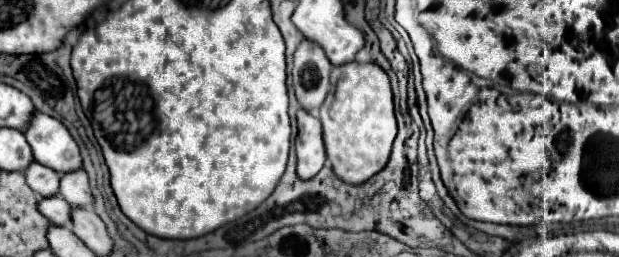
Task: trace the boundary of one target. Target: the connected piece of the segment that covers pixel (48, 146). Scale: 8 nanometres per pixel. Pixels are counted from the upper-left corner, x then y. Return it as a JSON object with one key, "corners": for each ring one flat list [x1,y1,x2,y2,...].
{"corners":[[36,111,36,117,32,117,32,125,28,125,24,135,40,165,54,169,60,175,82,169,80,149,58,119]]}

